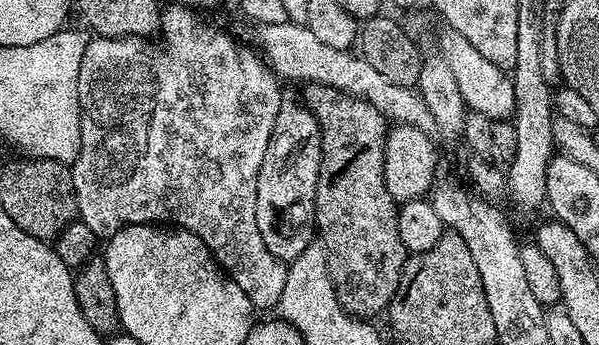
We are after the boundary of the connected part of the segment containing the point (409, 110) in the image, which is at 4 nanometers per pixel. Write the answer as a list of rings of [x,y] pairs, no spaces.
[[[303,22],[260,24],[254,30],[254,43],[266,60],[267,67],[284,81],[303,80],[302,82],[333,86],[377,106],[377,110],[381,110],[388,121],[395,124],[417,126],[425,133],[430,133],[435,128],[433,114],[429,114],[429,106],[425,106],[418,91],[414,87],[406,88],[389,81],[375,67],[369,66],[369,62],[358,51],[333,50],[333,46],[325,46],[325,42],[320,42],[313,35],[313,30],[309,30]]]

